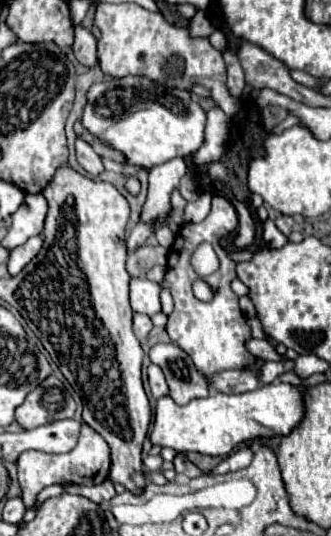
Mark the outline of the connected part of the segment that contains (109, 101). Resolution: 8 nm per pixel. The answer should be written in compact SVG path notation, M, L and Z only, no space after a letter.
M122 77L90 87L82 125L124 153L130 165L152 169L174 157L188 157L204 145L206 111L192 99L190 91L162 87L148 77Z

